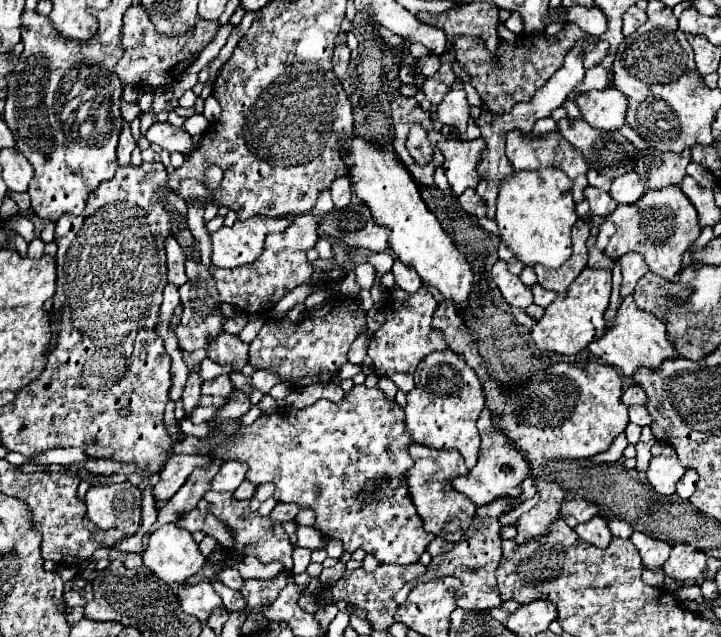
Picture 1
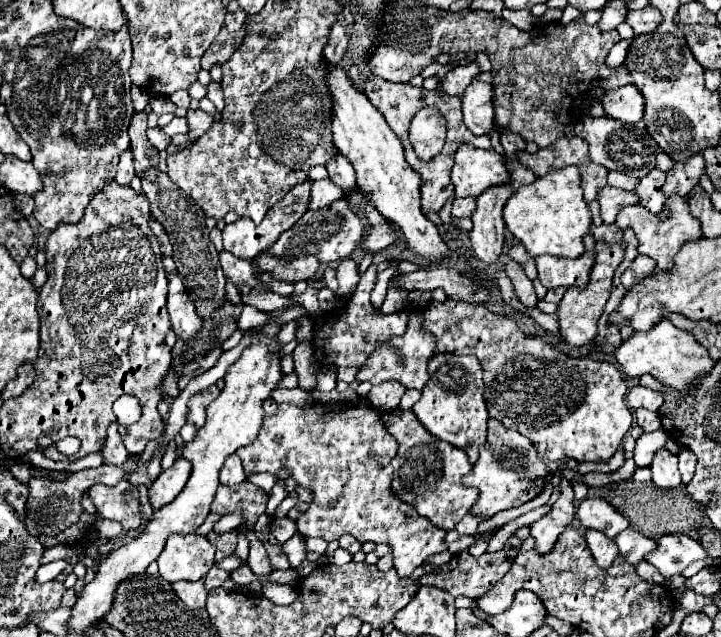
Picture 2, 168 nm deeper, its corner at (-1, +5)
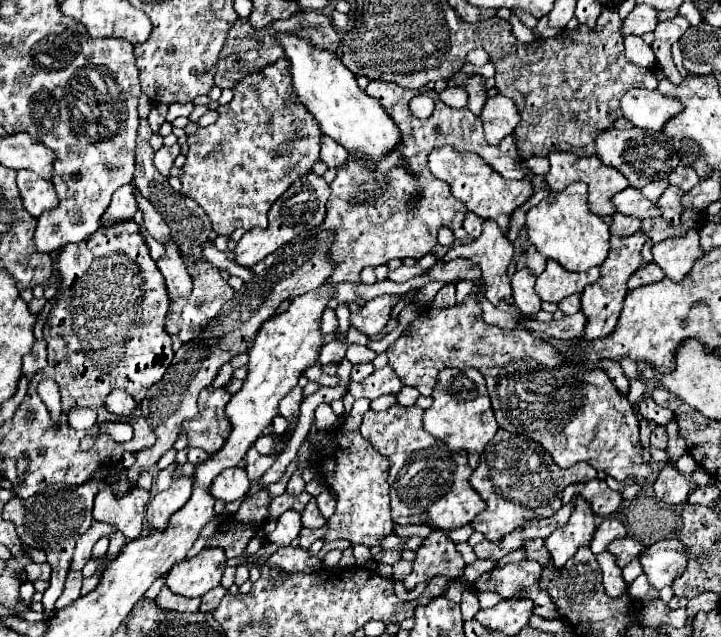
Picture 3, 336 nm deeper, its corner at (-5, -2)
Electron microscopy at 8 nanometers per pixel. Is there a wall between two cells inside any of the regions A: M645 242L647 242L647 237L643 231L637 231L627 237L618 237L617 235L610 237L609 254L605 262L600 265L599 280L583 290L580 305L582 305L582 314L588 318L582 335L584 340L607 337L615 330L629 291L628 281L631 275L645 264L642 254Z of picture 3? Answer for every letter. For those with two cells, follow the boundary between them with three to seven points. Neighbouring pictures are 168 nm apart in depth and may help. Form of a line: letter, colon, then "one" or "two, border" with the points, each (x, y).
A: one

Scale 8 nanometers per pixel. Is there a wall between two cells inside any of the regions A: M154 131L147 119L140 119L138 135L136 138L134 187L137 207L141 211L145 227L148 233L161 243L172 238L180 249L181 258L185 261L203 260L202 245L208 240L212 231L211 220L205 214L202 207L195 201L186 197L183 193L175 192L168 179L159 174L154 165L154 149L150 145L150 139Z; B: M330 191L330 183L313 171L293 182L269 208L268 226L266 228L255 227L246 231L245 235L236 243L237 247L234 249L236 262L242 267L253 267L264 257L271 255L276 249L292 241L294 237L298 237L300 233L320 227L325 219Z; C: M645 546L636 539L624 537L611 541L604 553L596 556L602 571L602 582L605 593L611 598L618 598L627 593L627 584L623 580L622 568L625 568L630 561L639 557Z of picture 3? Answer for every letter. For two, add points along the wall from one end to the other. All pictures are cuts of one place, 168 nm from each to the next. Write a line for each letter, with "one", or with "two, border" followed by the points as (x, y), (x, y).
A: two, border (135, 188), (160, 214), (167, 225), (170, 237)
B: one
C: two, border (606, 549), (614, 559), (621, 568)

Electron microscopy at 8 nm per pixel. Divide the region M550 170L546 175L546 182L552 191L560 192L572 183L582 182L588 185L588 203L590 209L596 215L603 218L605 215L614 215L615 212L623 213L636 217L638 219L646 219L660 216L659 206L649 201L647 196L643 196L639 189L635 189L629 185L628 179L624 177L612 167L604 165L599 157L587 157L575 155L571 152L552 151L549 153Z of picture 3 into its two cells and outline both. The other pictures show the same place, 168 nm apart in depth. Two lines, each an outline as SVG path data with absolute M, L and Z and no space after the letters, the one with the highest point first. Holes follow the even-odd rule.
M552 151L549 153L550 170L546 175L546 182L552 191L560 192L572 183L582 182L588 185L588 203L596 215L603 218L605 215L614 215L616 212L612 205L612 197L626 187L630 187L628 179L612 167L604 165L599 157L575 155L571 152Z
M631 186L615 194L612 197L612 205L614 205L616 212L642 220L660 216L659 206L649 201L647 196L643 196L639 189Z

